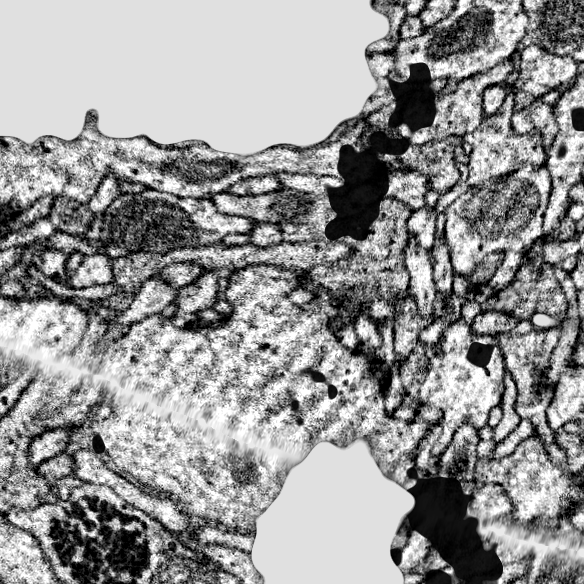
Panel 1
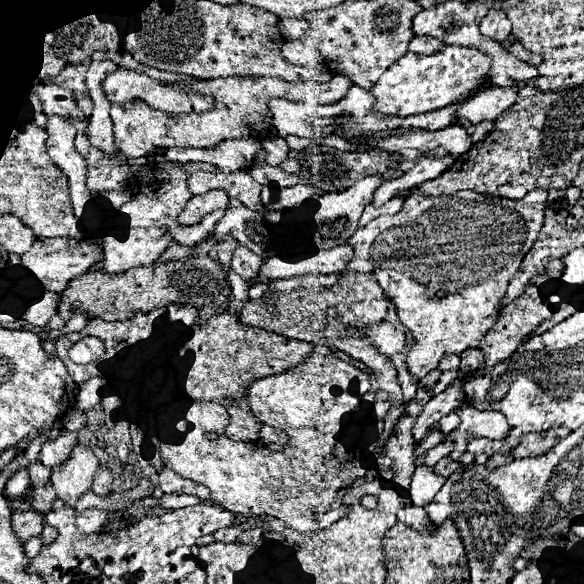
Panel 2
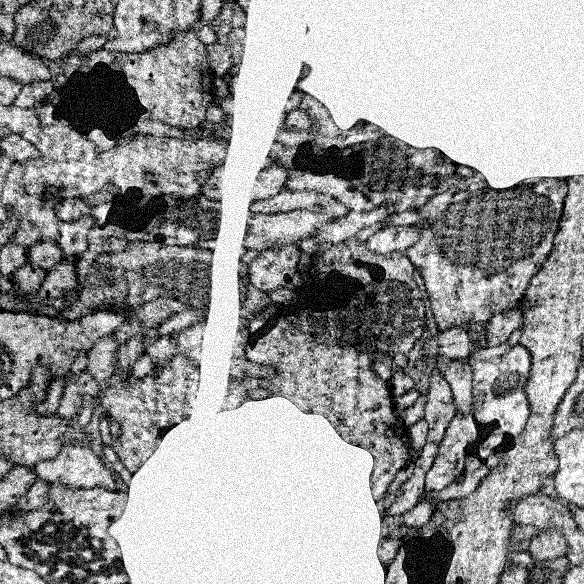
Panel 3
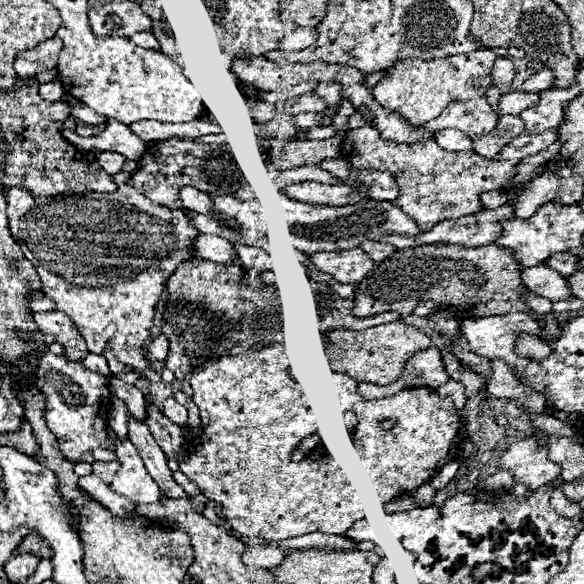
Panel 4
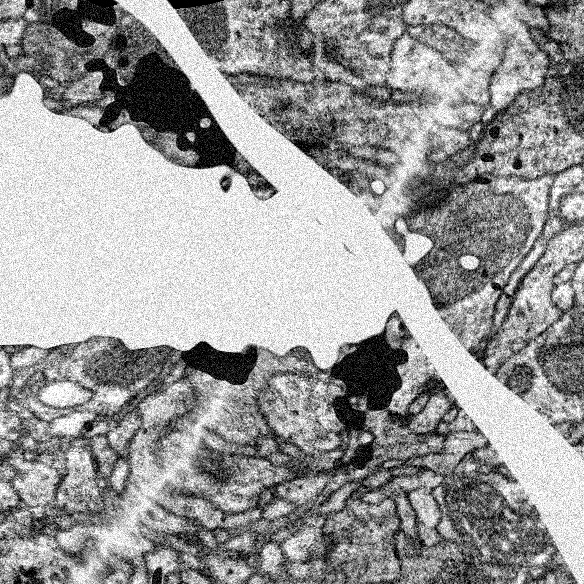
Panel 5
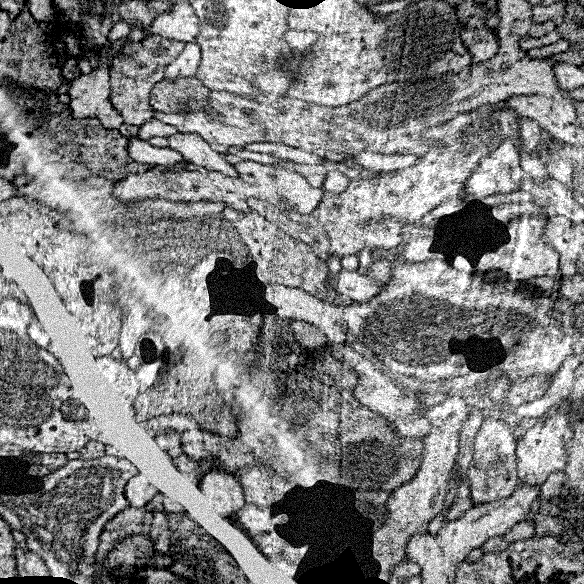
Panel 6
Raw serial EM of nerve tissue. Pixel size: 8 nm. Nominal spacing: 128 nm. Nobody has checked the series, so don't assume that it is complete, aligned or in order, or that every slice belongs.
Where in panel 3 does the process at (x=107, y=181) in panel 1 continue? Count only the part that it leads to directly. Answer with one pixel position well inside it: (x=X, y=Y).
(x=38, y=223)

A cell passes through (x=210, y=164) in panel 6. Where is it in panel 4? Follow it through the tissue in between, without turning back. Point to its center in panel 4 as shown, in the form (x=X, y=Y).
(x=307, y=228)

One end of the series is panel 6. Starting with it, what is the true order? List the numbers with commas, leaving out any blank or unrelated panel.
6, 5, 2, 4, 3, 1

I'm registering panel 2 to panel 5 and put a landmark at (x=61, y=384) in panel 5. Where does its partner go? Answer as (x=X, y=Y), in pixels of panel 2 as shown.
(x=97, y=342)

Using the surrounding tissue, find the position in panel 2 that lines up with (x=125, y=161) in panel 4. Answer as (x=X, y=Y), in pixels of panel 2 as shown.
(x=435, y=160)

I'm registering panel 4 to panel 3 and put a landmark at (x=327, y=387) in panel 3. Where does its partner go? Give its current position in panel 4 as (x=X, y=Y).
(x=251, y=390)

